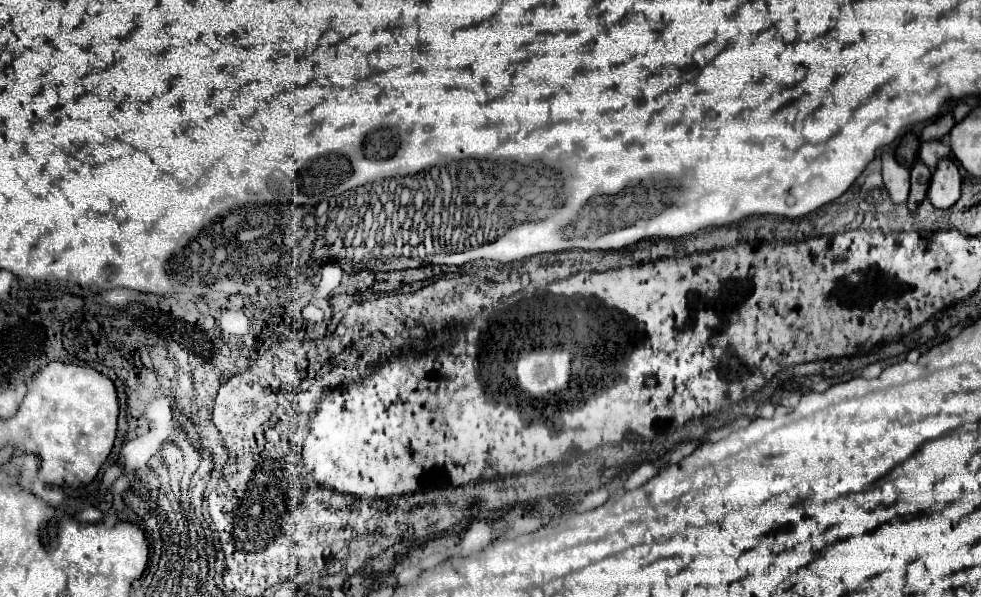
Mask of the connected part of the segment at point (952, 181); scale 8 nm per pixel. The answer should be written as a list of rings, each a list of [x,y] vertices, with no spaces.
[[[944,157],[942,161],[938,161],[932,173],[928,199],[932,201],[934,207],[948,209],[960,197],[960,183],[962,183],[962,177],[960,177],[956,163],[950,157]]]

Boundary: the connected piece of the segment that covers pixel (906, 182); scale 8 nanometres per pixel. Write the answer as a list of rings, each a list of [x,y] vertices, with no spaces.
[[[882,153],[882,177],[894,203],[904,203],[910,189],[910,169],[894,159],[890,153]]]

